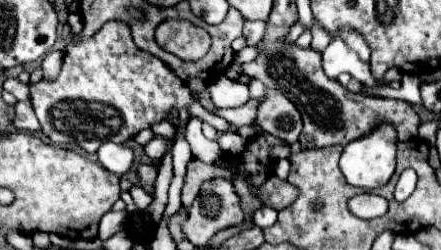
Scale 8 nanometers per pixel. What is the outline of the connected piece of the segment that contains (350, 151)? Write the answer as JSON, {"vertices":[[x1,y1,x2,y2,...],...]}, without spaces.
{"vertices":[[382,122,378,128,374,128,364,138,358,138,350,142,348,146,344,146,344,152,340,158,340,170,344,178,348,180,348,184,360,186,360,188,384,186,396,170,396,144,398,144,396,128,392,124,388,126,386,122]]}

